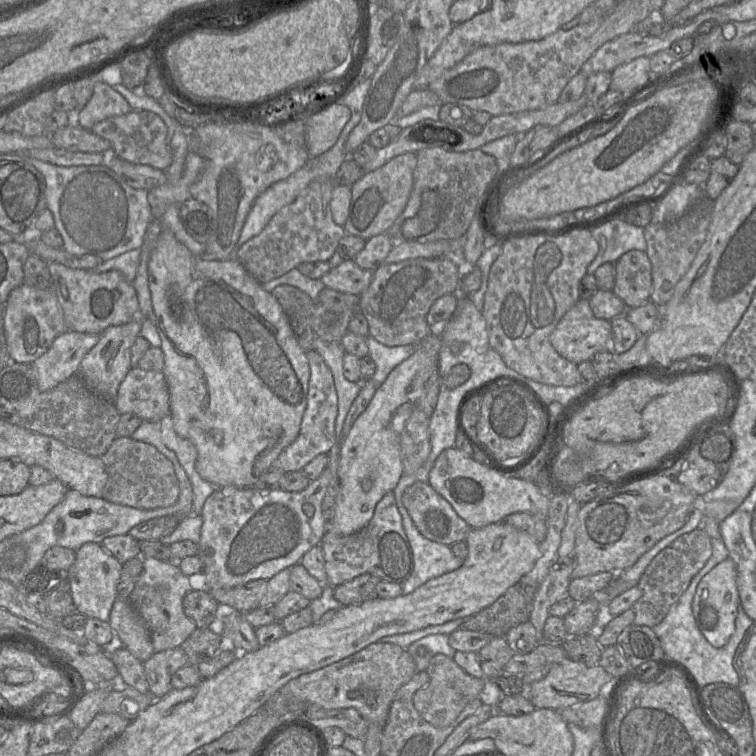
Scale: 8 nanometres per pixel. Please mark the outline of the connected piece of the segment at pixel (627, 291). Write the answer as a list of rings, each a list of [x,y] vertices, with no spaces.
[[[630,250],[615,262],[613,293],[628,309],[637,308],[648,301],[652,293],[652,265],[644,251]]]

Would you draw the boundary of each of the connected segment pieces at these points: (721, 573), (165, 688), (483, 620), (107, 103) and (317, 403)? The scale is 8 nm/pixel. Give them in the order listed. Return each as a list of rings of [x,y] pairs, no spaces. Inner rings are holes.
[[[728,557],[701,579],[695,591],[692,611],[696,624],[707,641],[715,648],[725,646],[735,631],[736,617],[740,607],[736,579],[736,564]]]
[[[181,646],[155,652],[144,662],[145,676],[154,699],[165,696],[173,689],[172,675],[187,664],[189,659]]]
[[[517,582],[491,605],[467,617],[461,628],[505,636],[511,628],[529,621],[537,588]]]
[[[97,81],[88,103],[74,113],[74,121],[90,130],[96,123],[113,116],[120,116],[132,110],[127,100],[110,85]]]
[[[316,350],[307,351],[306,357],[309,362],[310,377],[307,406],[302,417],[299,434],[279,454],[270,469],[281,469],[284,472],[301,471],[319,454],[327,454],[335,443],[335,420],[338,413],[338,400],[332,373]]]

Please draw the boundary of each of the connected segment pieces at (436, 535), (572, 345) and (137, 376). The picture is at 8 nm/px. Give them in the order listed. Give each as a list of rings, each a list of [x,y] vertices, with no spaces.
[[[417,481],[409,486],[402,503],[419,532],[431,541],[450,546],[465,541],[472,530],[429,483]]]
[[[580,299],[561,318],[549,340],[563,358],[576,365],[597,352],[609,351],[611,321],[594,316],[588,300]]]
[[[131,367],[113,402],[120,415],[133,413],[142,421],[161,421],[170,414],[170,394],[164,373]]]

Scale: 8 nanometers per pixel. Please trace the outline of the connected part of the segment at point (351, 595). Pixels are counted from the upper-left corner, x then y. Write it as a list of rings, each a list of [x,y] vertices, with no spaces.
[[[362,574],[333,588],[334,598],[342,606],[360,604],[377,598],[376,585],[381,580],[372,574]]]

